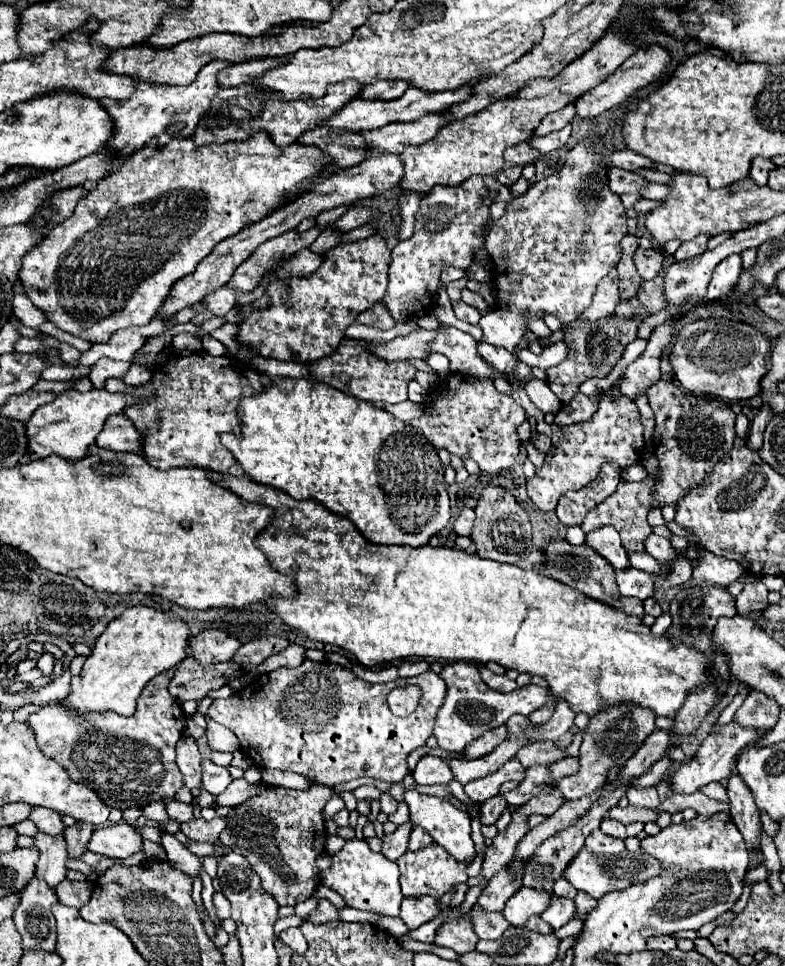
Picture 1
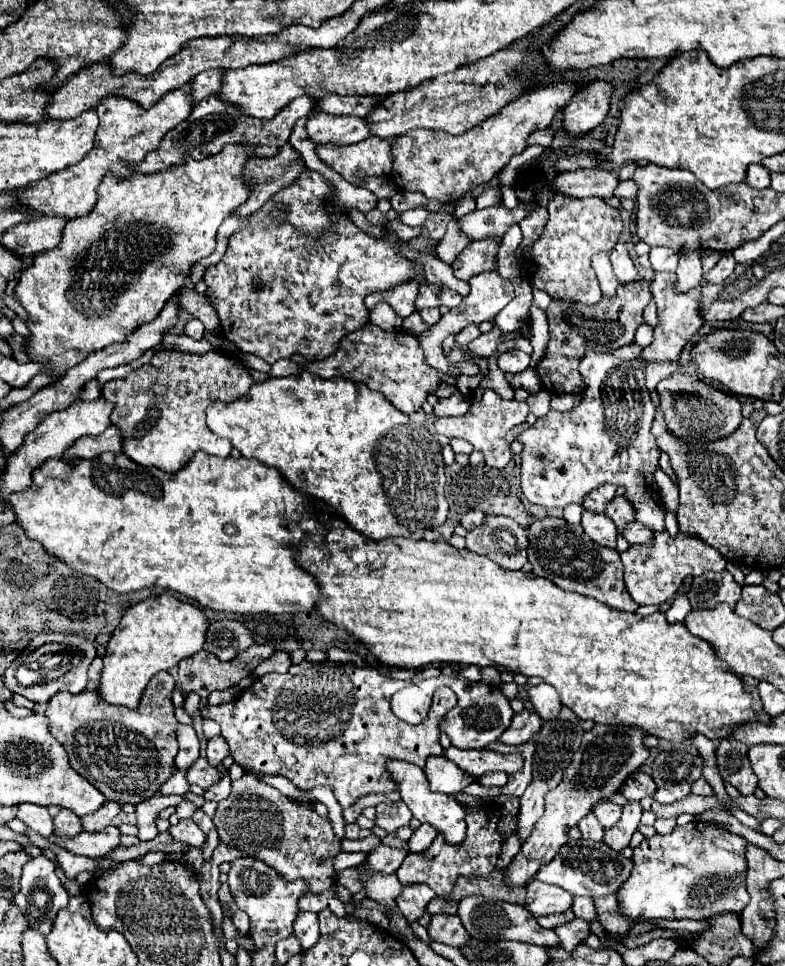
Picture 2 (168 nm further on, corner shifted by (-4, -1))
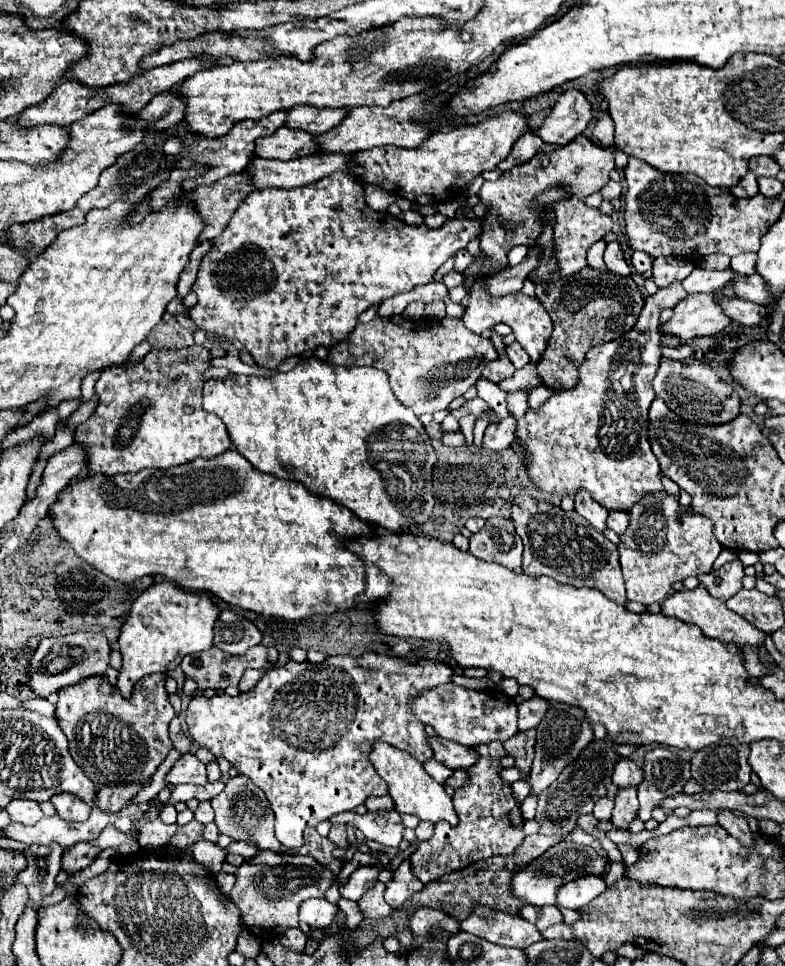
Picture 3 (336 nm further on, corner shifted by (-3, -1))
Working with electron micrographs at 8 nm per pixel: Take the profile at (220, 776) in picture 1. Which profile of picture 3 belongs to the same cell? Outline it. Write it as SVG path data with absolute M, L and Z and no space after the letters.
M191 753L181 755L175 765L169 769L167 783L171 785L179 785L179 783L193 783L193 785L205 785L207 783L207 775L205 775L205 765Z

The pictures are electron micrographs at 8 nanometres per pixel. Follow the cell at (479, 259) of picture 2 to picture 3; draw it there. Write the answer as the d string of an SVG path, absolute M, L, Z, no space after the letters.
M461 249L455 253L455 271L463 273L469 267L469 263L473 263L473 257L467 253L467 249Z

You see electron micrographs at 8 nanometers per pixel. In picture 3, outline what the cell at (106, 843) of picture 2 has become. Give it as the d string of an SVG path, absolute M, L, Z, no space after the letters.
M91 805L91 815L87 821L73 823L65 821L57 815L53 817L43 817L35 825L21 825L21 823L9 823L3 829L3 835L13 841L21 843L39 843L39 845L49 845L57 841L61 847L71 847L75 843L83 841L93 841L99 837L101 829L105 829L111 823L111 817L97 805Z

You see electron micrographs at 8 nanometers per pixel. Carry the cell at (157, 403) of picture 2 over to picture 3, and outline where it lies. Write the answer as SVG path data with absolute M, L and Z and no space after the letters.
M193 345L187 349L151 349L141 361L133 365L107 367L95 383L97 407L95 413L73 433L73 443L87 451L87 475L103 473L113 477L117 473L137 473L141 469L169 469L197 457L211 459L231 447L229 433L221 419L207 413L201 405L203 371L209 367L211 353L205 347Z

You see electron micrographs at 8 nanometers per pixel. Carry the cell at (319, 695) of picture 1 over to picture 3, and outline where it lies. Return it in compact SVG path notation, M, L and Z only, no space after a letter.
M365 653L359 657L327 657L323 663L289 661L281 669L265 671L259 683L235 697L217 693L213 697L195 695L187 707L187 725L191 737L207 747L217 759L225 757L241 775L247 775L269 799L275 813L275 835L289 847L303 845L303 831L317 827L335 813L353 811L371 795L385 795L387 785L369 763L369 749L377 739L413 755L419 763L431 759L423 723L411 711L409 703L425 689L451 682L453 669L445 661L399 659L391 655Z

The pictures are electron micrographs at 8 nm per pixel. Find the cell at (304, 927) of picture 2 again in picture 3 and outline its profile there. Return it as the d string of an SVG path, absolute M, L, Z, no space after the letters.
M309 899L301 905L299 921L307 923L311 929L325 929L331 925L337 913L339 913L337 903L331 903L327 899Z

